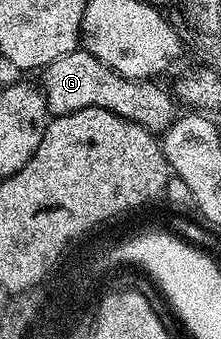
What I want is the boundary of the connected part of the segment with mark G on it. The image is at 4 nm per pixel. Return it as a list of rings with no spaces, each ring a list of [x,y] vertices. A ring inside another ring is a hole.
[[[81,47],[47,65],[41,70],[40,76],[40,88],[46,96],[46,105],[55,117],[80,111],[84,107],[104,107],[126,121],[149,129],[155,135],[165,133],[176,119],[176,101],[169,88],[161,89],[158,86],[161,84],[154,81],[133,81],[122,77]]]

